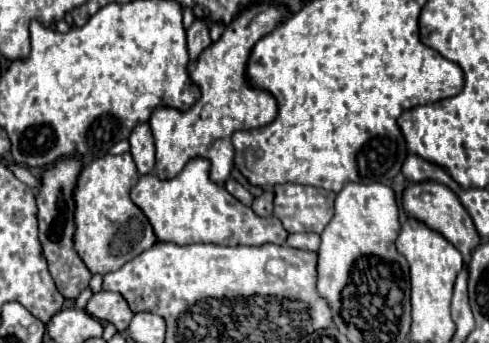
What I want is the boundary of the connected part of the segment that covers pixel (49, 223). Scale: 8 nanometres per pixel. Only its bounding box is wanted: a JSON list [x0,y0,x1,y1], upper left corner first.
[37,157,91,299]

